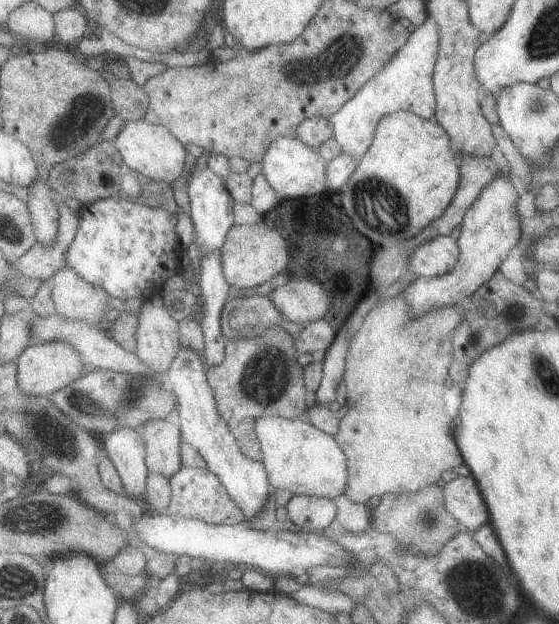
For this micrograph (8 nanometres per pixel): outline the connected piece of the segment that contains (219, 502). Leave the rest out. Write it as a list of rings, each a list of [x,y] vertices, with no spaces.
[[[184,467],[180,473],[172,477],[172,489],[174,489],[174,497],[166,511],[166,515],[170,517],[182,515],[188,519],[202,519],[210,525],[226,525],[226,527],[236,527],[238,523],[246,521],[246,513],[240,511],[240,505],[234,501],[228,487],[208,467],[206,469],[186,469]]]

